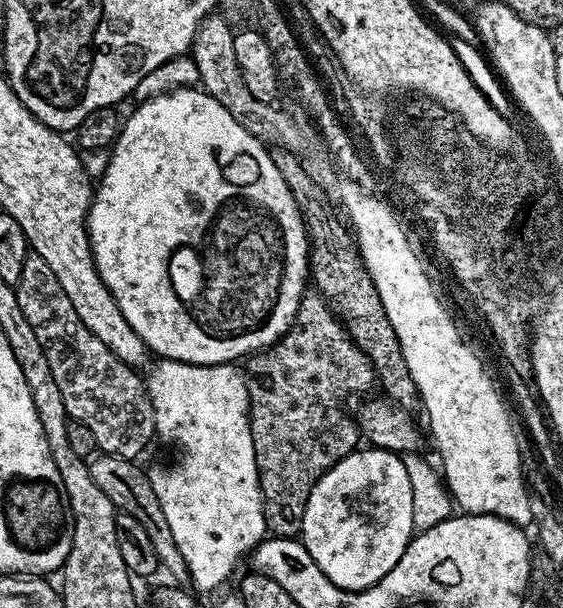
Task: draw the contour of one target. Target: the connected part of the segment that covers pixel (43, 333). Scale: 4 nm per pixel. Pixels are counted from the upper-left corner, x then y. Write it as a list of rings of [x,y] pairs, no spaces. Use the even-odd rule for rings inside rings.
[[[27,254],[24,258],[24,270],[20,270],[20,278],[16,285],[18,301],[20,302],[20,310],[24,310],[24,318],[28,318],[32,330],[36,333],[36,339],[40,341],[40,347],[44,350],[44,358],[48,358],[48,366],[52,369],[52,378],[56,378],[56,386],[60,386],[60,394],[64,397],[64,406],[66,407],[66,415],[70,417],[75,424],[83,424],[88,426],[88,430],[92,430],[99,449],[107,456],[122,456],[126,460],[137,461],[138,455],[145,450],[150,444],[150,439],[155,439],[154,431],[154,407],[150,401],[150,393],[146,391],[146,381],[139,375],[135,369],[126,365],[123,360],[116,358],[116,354],[112,354],[112,350],[108,350],[108,346],[104,346],[104,342],[100,342],[96,338],[96,334],[92,334],[92,330],[88,330],[88,326],[84,326],[84,322],[80,322],[80,318],[76,314],[75,308],[72,307],[72,301],[68,299],[68,294],[64,294],[64,286],[60,286],[60,281],[56,279],[56,274],[48,266],[48,262],[44,262],[44,258],[33,254]]]

